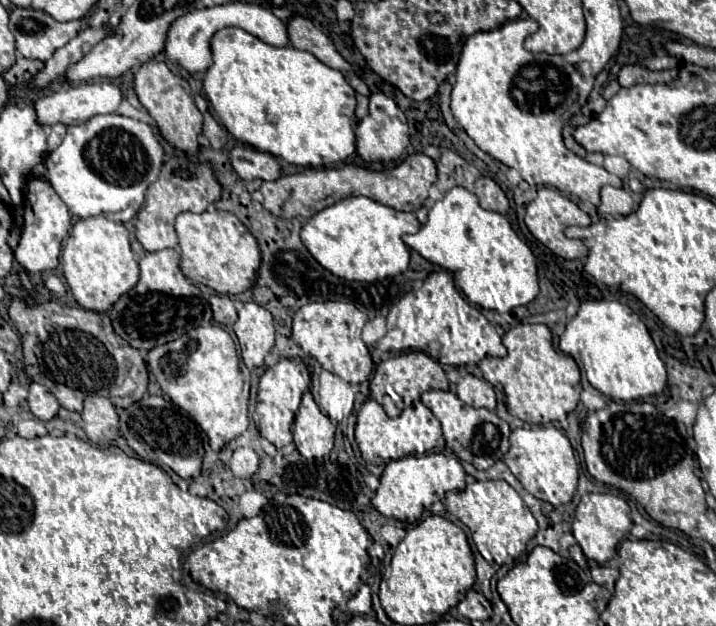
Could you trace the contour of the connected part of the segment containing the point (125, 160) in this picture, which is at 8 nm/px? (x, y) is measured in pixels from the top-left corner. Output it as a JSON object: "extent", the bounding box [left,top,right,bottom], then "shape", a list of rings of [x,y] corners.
{"extent":[46,115,164,223],"shape":[[[96,115],[84,125],[68,127],[68,133],[56,151],[46,157],[50,183],[72,215],[106,215],[118,223],[130,221],[144,203],[148,185],[152,185],[162,167],[164,149],[150,125],[124,115]]]}

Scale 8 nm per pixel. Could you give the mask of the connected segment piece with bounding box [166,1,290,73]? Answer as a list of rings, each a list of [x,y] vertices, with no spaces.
[[[232,1],[228,5],[216,5],[216,7],[208,7],[208,9],[198,9],[198,11],[192,11],[188,15],[176,19],[176,23],[172,23],[172,27],[168,31],[166,57],[172,63],[182,65],[190,73],[206,71],[214,63],[212,61],[212,51],[210,51],[212,35],[216,31],[220,31],[220,29],[226,29],[226,27],[240,27],[240,29],[256,35],[258,39],[264,39],[264,43],[274,45],[274,47],[288,47],[290,45],[286,25],[270,9],[264,9],[262,5],[256,5],[256,3]]]

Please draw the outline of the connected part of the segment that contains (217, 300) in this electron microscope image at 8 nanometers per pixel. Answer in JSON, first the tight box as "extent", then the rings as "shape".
{"extent":[210,295,238,325],"shape":[[[212,295],[210,305],[212,305],[212,311],[214,311],[214,319],[220,325],[234,325],[236,323],[236,319],[238,319],[236,307],[226,295]]]}

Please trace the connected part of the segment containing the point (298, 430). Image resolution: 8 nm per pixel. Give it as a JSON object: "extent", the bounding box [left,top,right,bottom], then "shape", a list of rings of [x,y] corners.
{"extent":[294,391,334,459],"shape":[[[310,391],[304,393],[294,421],[294,445],[306,459],[328,457],[334,447],[334,425],[314,403]]]}

